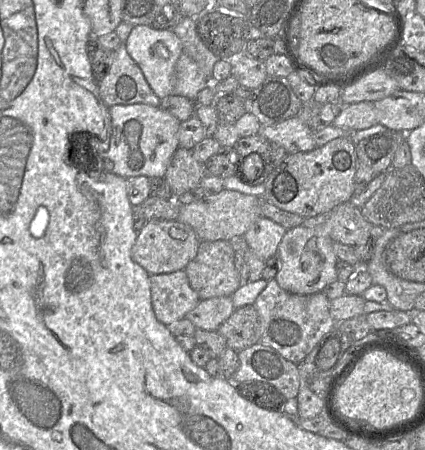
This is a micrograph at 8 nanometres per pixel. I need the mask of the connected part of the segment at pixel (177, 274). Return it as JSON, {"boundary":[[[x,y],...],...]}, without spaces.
{"boundary":[[[184,270],[149,275],[149,283],[152,309],[165,326],[185,318],[201,300]]]}

